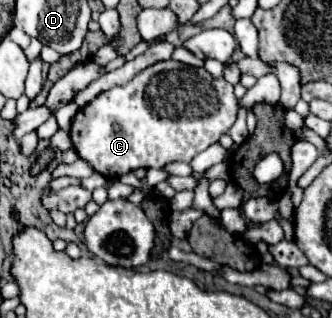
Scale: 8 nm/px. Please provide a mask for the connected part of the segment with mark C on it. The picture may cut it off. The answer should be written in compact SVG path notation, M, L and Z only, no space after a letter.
M164 60L136 74L128 84L114 86L78 110L72 120L72 146L104 178L118 178L138 168L164 168L170 162L192 162L196 154L218 142L236 122L238 100L234 86L214 78L206 68L194 68L176 60Z

